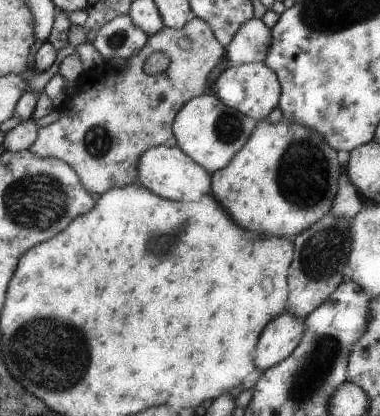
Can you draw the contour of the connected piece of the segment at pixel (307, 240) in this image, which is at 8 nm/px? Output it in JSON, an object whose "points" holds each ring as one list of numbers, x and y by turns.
{"points":[[332,211,293,239,295,255,288,269,289,313,307,317,319,307,343,282,343,269,351,255,353,235,349,235,351,217,336,217]]}

